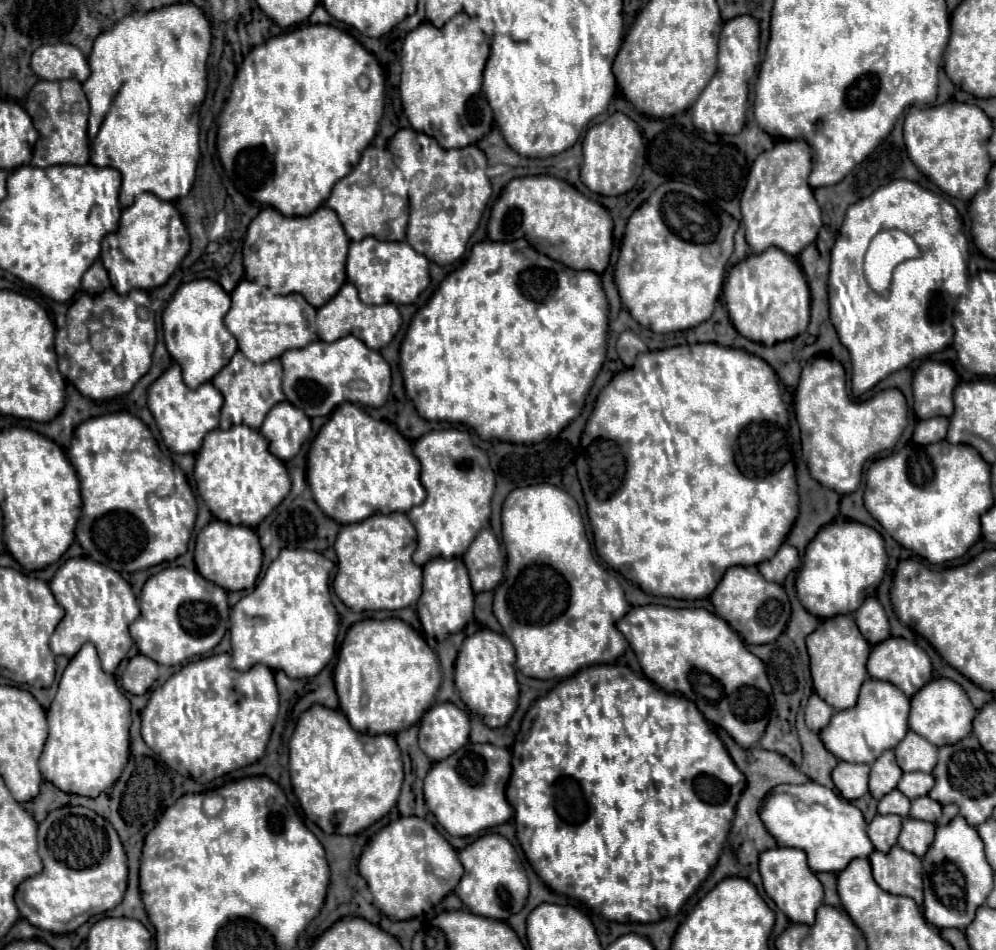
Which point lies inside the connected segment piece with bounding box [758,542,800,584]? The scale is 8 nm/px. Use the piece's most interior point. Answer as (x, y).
(786, 559)

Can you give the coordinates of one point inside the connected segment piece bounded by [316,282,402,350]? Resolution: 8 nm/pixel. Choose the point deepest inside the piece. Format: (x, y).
(375, 325)

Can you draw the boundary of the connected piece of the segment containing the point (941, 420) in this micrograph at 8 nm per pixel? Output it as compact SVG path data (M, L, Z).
M938 416L938 418L930 418L930 420L922 420L918 422L916 430L914 430L914 442L918 444L932 444L938 440L946 438L946 430L948 430L948 418Z

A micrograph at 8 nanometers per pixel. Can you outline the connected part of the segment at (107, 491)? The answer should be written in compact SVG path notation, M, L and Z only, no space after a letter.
M112 412L84 420L68 448L82 494L76 540L86 556L116 572L138 572L186 552L196 520L196 498L184 472L160 450L148 426L128 414Z

